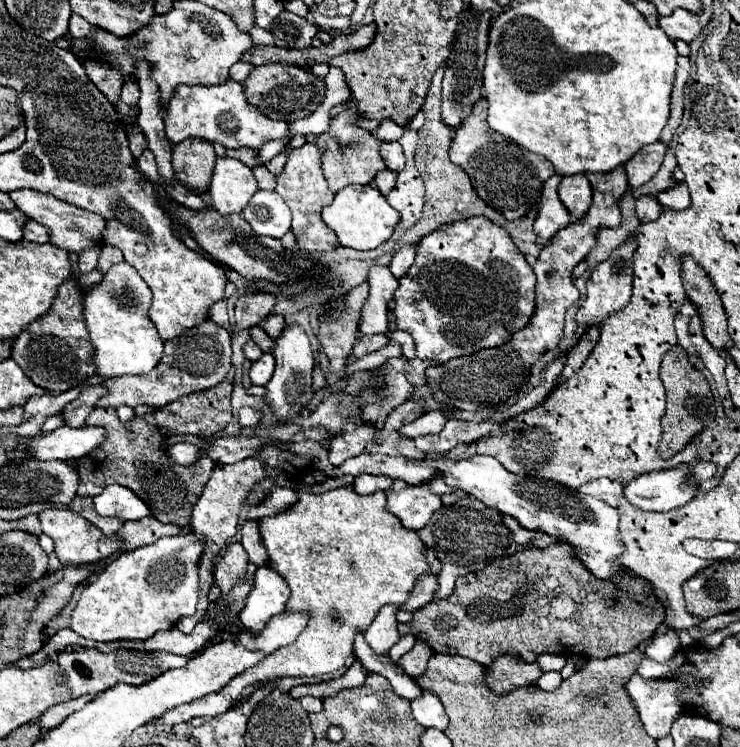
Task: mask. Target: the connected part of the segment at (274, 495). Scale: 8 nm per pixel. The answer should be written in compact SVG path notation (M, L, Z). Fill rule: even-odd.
M274 488L262 504L250 508L248 518L258 520L264 516L276 516L282 510L288 510L290 506L294 506L296 502L298 502L298 494L292 488Z

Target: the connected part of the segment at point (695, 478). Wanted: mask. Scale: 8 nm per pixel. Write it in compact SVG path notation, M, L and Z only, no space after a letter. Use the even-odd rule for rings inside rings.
M696 460L696 462L690 462L690 464L678 464L676 468L670 468L670 470L640 474L624 488L624 494L626 494L628 502L632 502L634 506L638 506L642 510L668 512L668 510L674 510L674 508L680 508L680 506L688 504L696 496L700 482L710 480L714 474L716 474L716 464L714 462ZM690 466L698 466L698 472Z

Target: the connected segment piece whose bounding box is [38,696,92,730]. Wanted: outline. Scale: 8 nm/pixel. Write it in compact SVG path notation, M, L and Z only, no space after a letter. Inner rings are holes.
M82 696L82 698L78 698L78 700L70 700L70 702L64 702L64 704L56 704L56 706L48 708L48 710L40 716L38 724L40 724L44 730L52 730L52 726L58 726L60 722L64 722L64 718L68 718L68 714L80 710L88 700L92 700L92 696Z

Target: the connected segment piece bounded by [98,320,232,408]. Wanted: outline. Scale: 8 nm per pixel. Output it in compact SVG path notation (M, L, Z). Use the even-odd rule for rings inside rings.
M204 320L200 326L184 330L184 334L180 334L180 338L168 340L164 346L164 356L162 356L160 364L150 374L146 374L146 376L144 374L140 374L140 376L126 374L124 378L106 380L104 386L110 390L110 394L100 398L98 406L118 408L118 406L126 404L130 408L136 408L138 404L148 404L152 408L162 408L168 402L174 402L186 394L208 390L208 388L220 384L230 370L230 356L232 356L230 334L222 326L214 324L212 320Z

